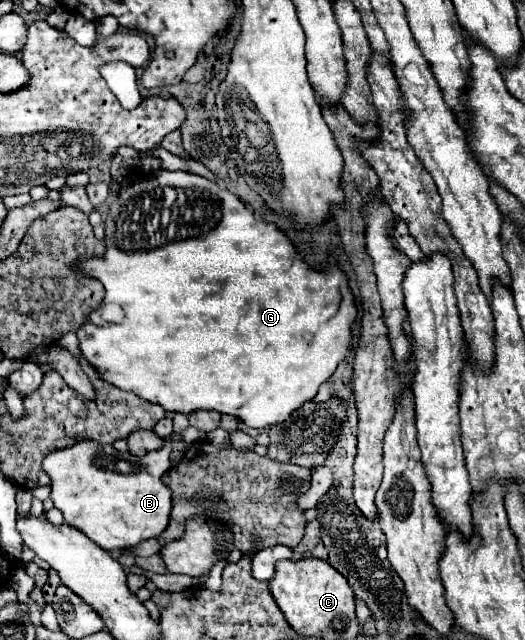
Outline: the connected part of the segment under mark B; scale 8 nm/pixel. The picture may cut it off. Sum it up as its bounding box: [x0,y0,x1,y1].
[43,440,173,550]

